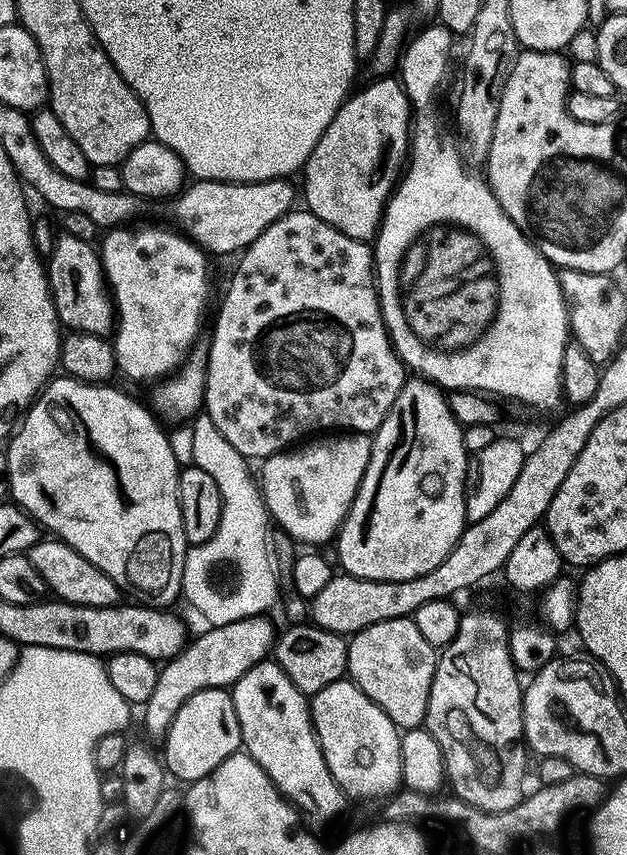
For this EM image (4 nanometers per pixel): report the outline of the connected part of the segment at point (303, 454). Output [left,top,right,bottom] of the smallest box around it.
[260,434,373,544]

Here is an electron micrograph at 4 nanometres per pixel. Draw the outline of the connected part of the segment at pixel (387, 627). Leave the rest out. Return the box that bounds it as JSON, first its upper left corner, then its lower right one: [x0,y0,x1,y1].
[348,618,437,730]

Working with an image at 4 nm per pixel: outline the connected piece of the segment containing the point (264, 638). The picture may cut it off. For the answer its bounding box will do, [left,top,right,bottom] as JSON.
[144,615,278,737]

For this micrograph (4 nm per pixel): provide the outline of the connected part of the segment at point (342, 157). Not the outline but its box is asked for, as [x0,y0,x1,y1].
[302,113,388,242]

